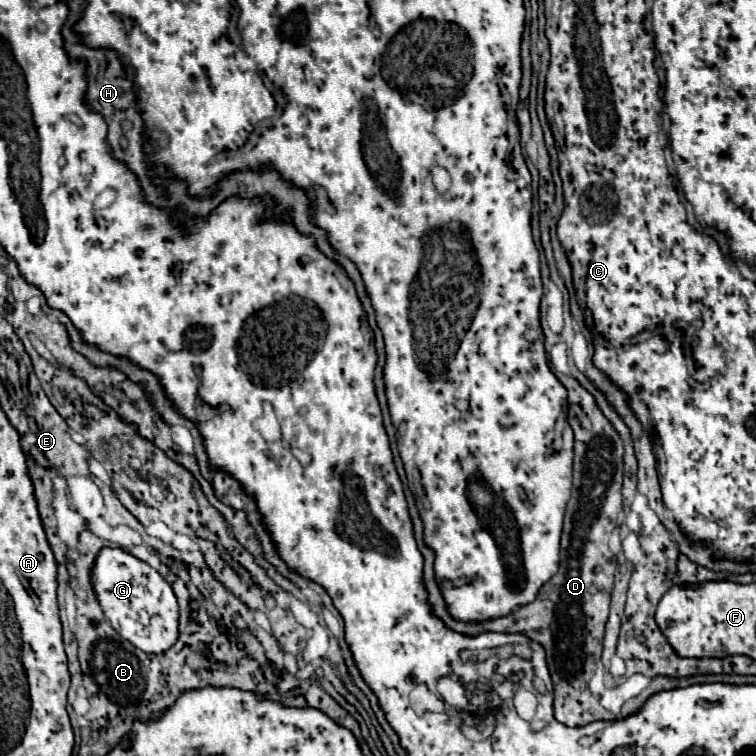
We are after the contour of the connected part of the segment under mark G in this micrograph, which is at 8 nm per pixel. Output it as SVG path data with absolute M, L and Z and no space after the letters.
M103 548L95 562L93 586L111 626L147 654L167 652L179 638L179 604L169 582L149 564L121 548Z

